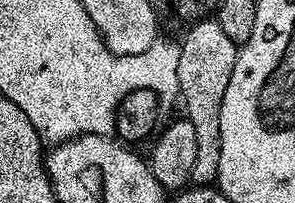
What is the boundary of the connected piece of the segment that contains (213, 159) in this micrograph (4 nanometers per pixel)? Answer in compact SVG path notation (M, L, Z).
M214 18L197 20L186 30L186 37L180 40L178 94L181 107L186 107L185 119L196 126L198 135L196 166L192 166L190 184L210 186L217 181L220 170L220 102L224 102L224 90L228 90L228 81L232 79L239 45L224 34L220 22Z

